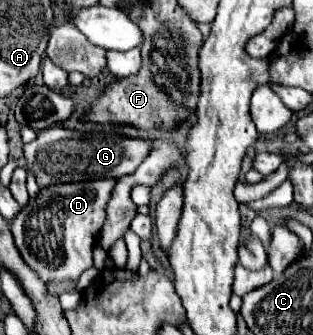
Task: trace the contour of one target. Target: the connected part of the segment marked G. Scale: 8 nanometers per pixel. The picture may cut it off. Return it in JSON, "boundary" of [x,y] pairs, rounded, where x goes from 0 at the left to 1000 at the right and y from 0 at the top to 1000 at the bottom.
{"boundary":[[[153,379],[121,397],[102,427],[83,427],[77,469],[89,487],[89,510],[115,522],[128,558],[217,546],[217,540],[268,540],[307,528],[396,528],[435,510],[435,499],[466,475],[479,457],[486,421],[479,415],[415,415],[377,397],[256,397],[211,379]]]}

